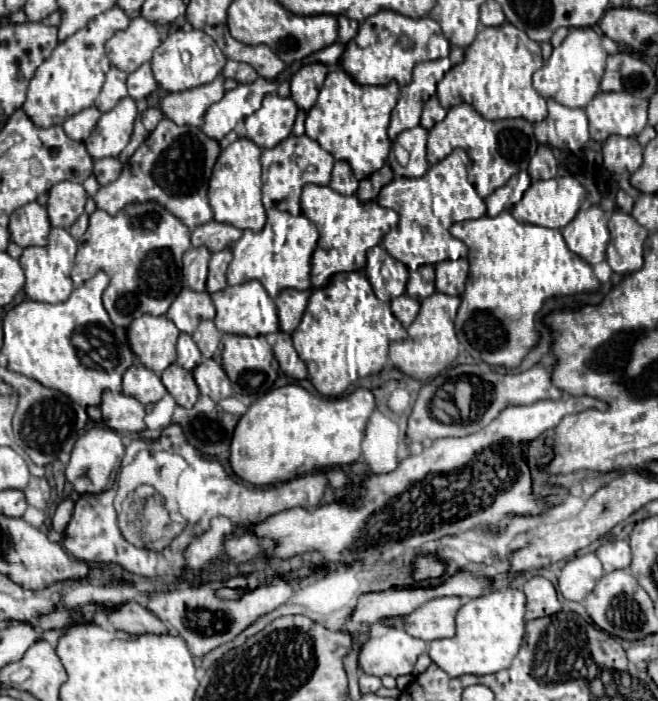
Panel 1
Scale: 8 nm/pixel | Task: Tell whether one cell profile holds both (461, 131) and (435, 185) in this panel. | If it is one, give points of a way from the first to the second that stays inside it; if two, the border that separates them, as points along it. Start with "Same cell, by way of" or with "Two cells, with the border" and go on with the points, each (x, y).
Two cells, with the border (430, 165), (442, 161), (445, 157), (452, 154), (455, 149), (464, 149), (467, 157), (469, 157), (469, 181), (477, 190), (477, 193), (485, 200)

